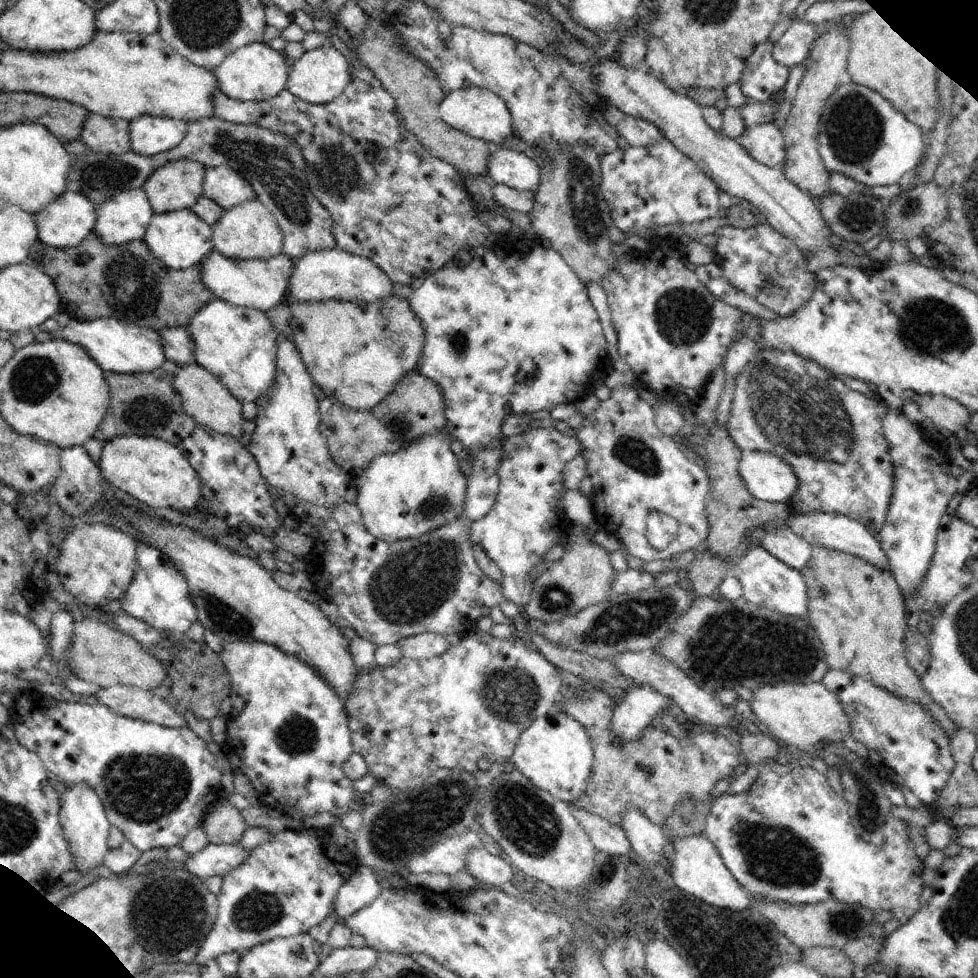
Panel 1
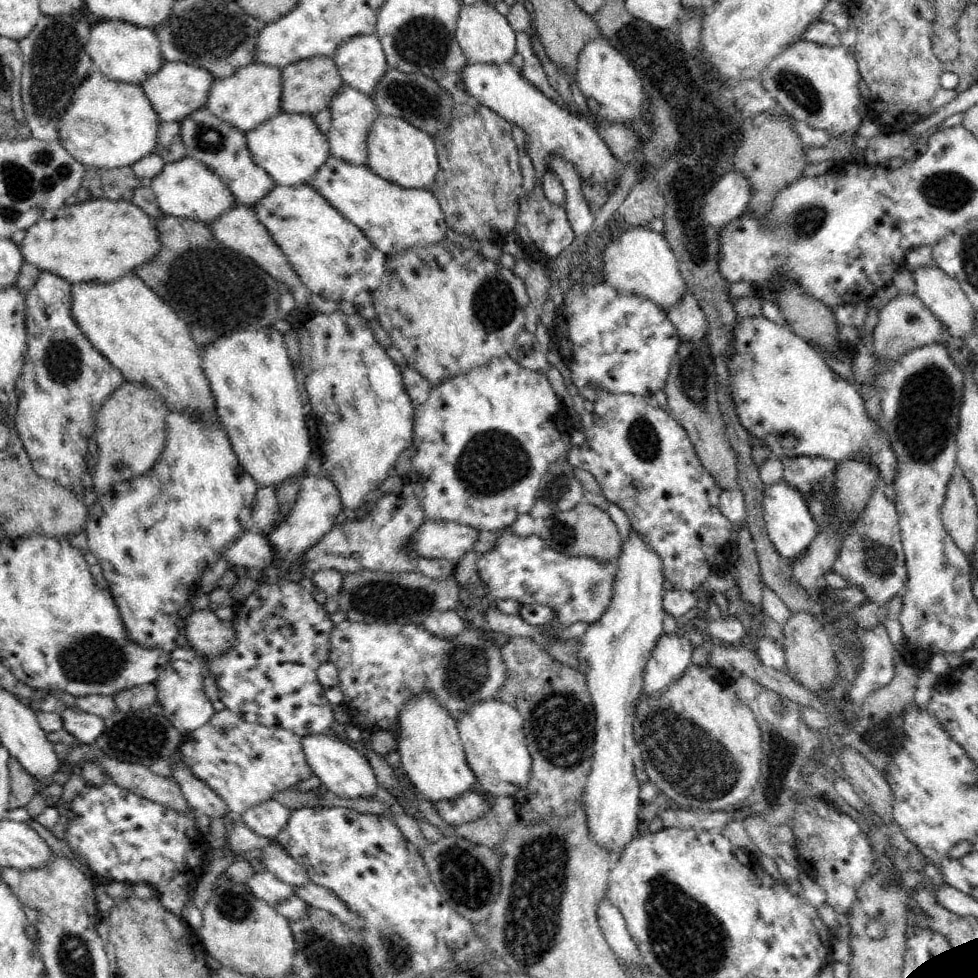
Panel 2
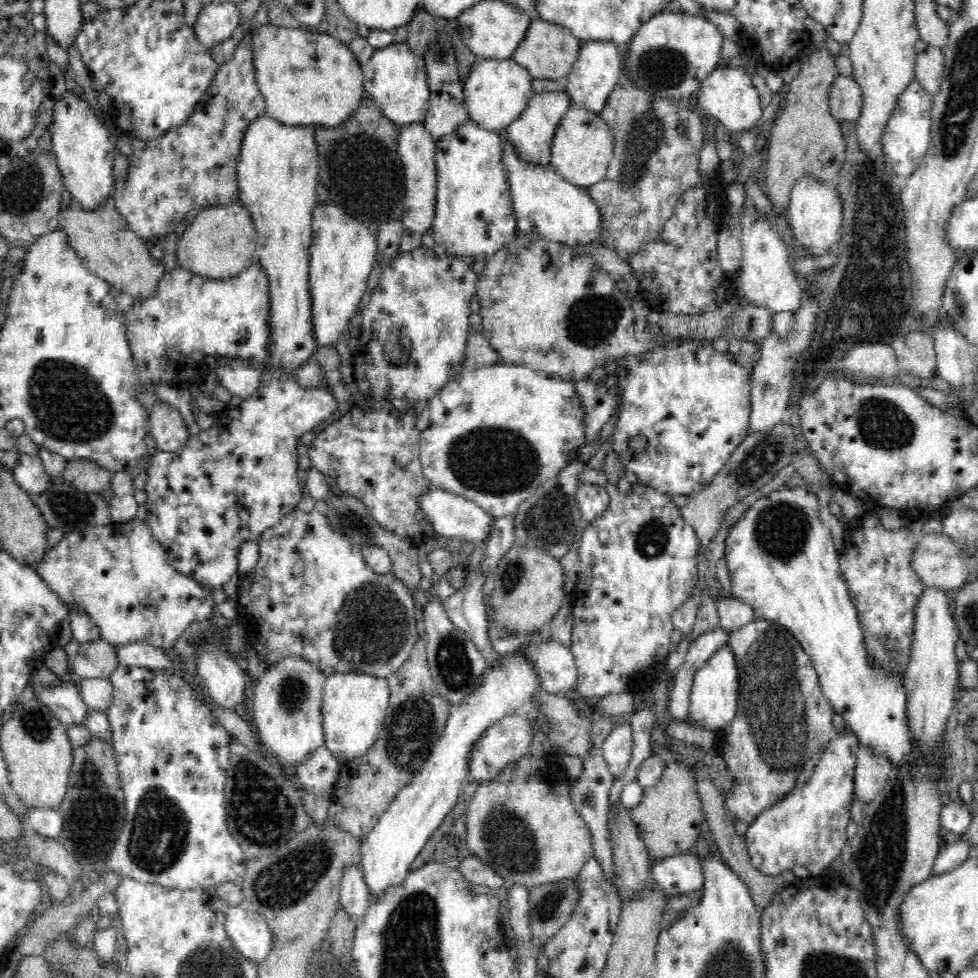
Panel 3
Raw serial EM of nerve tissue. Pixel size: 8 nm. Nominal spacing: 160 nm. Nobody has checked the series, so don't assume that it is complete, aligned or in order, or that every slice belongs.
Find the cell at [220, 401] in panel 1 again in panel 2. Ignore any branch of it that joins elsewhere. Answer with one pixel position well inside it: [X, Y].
[239, 229]

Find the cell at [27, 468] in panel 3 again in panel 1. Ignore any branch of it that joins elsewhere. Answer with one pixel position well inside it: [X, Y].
[218, 860]

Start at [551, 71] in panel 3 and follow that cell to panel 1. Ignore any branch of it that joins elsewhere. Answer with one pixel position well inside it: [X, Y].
[179, 185]

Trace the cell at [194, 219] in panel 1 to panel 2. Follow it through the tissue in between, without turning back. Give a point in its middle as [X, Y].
[289, 148]

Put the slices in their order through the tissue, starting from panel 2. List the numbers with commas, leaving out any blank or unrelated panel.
2, 3, 1

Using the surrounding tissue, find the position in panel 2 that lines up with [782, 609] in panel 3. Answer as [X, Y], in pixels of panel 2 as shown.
[806, 436]

